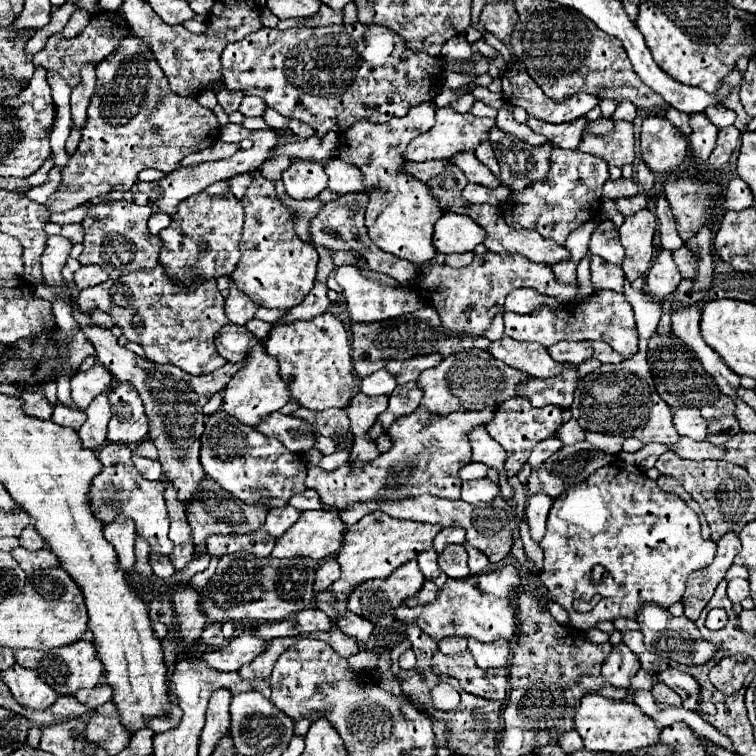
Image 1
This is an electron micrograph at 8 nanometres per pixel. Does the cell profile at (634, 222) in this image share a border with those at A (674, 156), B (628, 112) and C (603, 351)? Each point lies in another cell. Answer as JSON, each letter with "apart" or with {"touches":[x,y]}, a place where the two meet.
{"A":"apart","B":"apart","C":"apart"}

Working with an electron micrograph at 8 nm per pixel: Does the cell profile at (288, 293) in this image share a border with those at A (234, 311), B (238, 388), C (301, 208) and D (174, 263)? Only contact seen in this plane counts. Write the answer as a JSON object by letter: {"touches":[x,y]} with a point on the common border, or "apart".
{"A":{"touches":[244,292]},"B":"apart","C":{"touches":[292,219]},"D":{"touches":[240,237]}}

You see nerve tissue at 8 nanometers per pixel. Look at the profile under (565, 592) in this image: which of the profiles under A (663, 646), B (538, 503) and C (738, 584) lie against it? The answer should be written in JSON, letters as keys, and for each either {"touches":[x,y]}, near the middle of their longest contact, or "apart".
{"A":{"touches":[653,603]},"B":{"touches":[546,520]},"C":"apart"}

